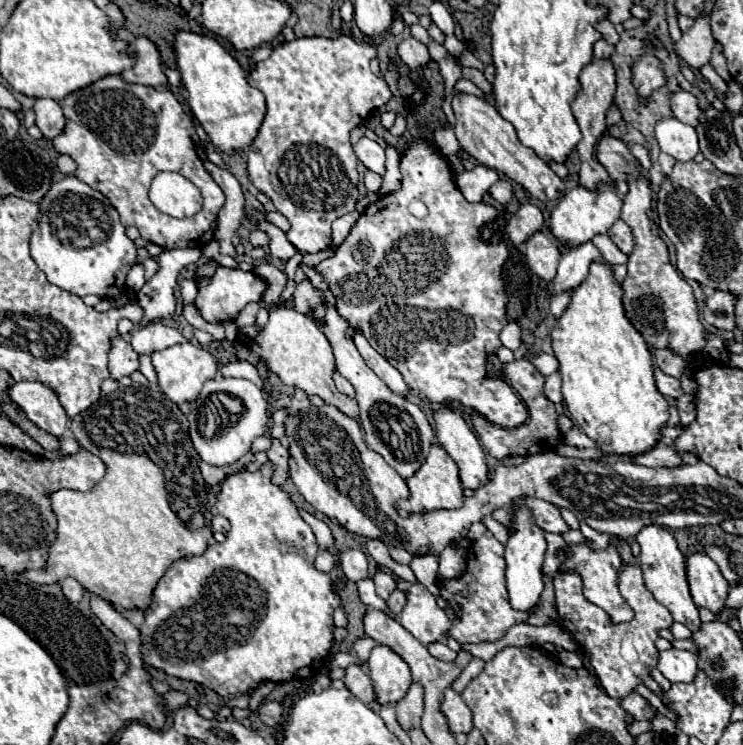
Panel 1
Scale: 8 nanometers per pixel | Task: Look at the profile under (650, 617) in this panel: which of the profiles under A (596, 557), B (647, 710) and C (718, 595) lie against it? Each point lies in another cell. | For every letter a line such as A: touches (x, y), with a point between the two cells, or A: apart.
A: touches (601, 606)
B: touches (626, 695)
C: apart

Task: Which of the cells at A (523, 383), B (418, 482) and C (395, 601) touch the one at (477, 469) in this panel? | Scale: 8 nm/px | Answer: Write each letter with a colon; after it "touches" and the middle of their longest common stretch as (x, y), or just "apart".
A: touches (480, 444)
B: touches (452, 460)
C: apart

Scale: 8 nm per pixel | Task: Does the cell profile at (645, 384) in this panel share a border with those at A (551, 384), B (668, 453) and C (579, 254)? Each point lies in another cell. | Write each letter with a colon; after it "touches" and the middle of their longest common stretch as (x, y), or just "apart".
A: touches (561, 384)
B: touches (653, 446)
C: touches (588, 272)

